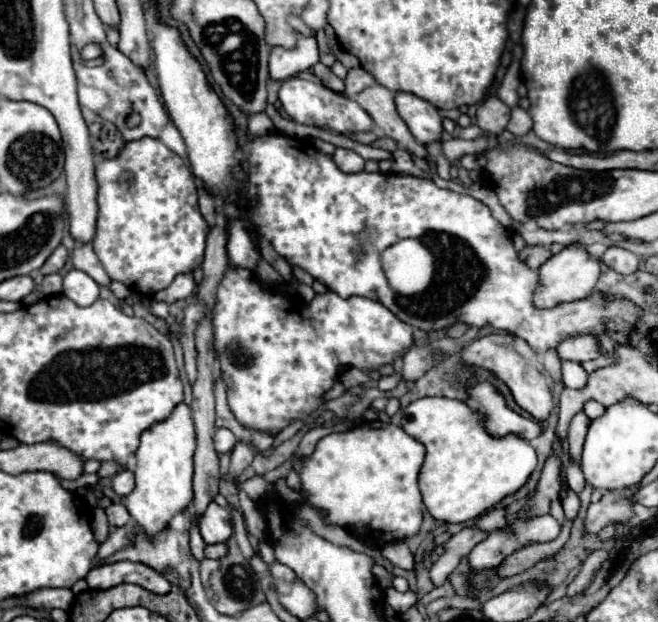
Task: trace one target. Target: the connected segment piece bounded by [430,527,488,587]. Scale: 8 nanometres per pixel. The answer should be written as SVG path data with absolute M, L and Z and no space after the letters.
M466 527L460 533L452 535L446 543L444 543L444 553L438 557L436 563L432 563L430 567L430 579L434 587L440 587L446 583L448 575L458 567L460 559L466 557L480 541L484 541L484 537L488 537L488 533L480 533L476 527Z

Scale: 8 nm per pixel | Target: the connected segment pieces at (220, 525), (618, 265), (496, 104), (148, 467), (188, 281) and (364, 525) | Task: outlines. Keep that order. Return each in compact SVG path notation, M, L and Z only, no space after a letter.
M212 501L208 505L208 509L204 511L198 527L200 527L200 535L206 543L224 543L232 535L230 511Z
M612 245L612 247L606 249L606 253L602 255L602 261L604 261L610 269L614 269L616 273L622 273L622 275L634 273L634 271L638 269L638 263L640 263L638 255L634 255L634 253L628 251L628 249L616 247L616 245Z
M488 97L476 111L478 127L488 135L498 135L510 121L510 107L498 97Z
M180 403L166 421L160 421L140 435L140 447L136 451L136 485L122 499L132 519L138 523L146 537L158 537L170 523L170 519L182 513L192 503L192 477L194 477L194 451L196 435L190 407Z
M184 273L184 275L178 275L172 281L172 285L168 285L160 293L156 293L152 299L154 301L164 301L164 303L174 303L174 301L190 297L194 293L194 289L196 289L196 283L192 279L192 273Z
M364 423L344 433L330 433L322 437L312 453L304 459L300 469L302 489L310 493L308 505L328 513L326 523L350 527L348 531L368 547L382 549L386 543L416 535L422 525L422 495L418 489L418 473L424 463L424 445L404 433L392 423Z

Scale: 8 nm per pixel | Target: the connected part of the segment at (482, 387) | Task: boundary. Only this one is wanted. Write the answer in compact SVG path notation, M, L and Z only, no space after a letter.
M478 381L476 385L470 385L470 399L468 403L474 405L482 415L488 433L494 437L516 433L524 439L534 439L542 433L542 425L534 419L522 417L508 409L504 397L486 381Z

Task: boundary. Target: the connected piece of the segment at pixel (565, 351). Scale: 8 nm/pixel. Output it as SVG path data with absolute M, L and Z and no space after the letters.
M582 333L582 335L570 335L560 341L558 345L558 355L560 359L570 359L576 363L596 359L602 353L600 341L592 333Z

